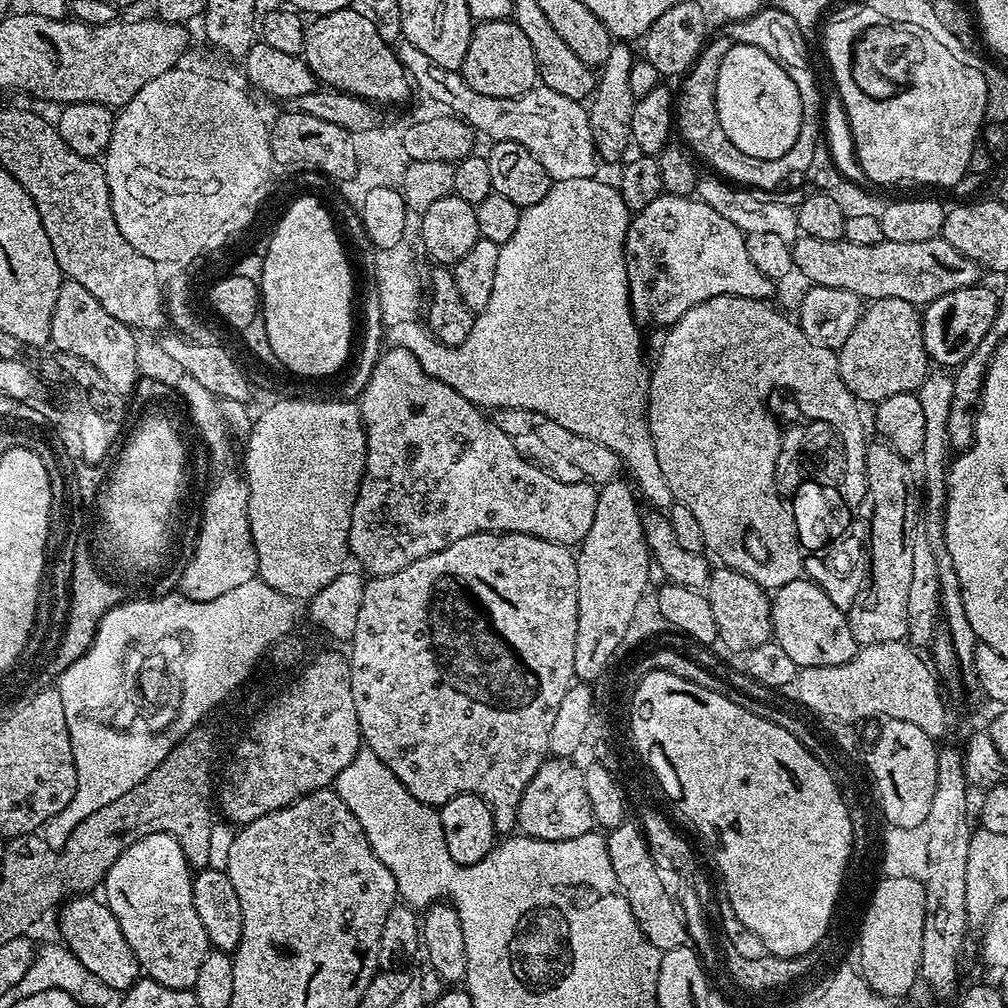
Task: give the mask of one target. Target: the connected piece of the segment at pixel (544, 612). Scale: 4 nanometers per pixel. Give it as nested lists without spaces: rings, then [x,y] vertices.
[[[479,532],[478,534],[470,534],[470,538],[458,538],[458,542],[446,546],[446,550],[442,550],[438,554],[430,554],[426,558],[406,566],[406,570],[398,570],[398,574],[373,576],[365,583],[361,610],[358,613],[358,620],[355,623],[355,629],[350,641],[350,647],[352,647],[352,656],[350,652],[350,663],[352,665],[350,686],[354,690],[354,710],[358,710],[360,739],[363,747],[367,751],[373,752],[388,767],[390,774],[394,774],[394,778],[398,778],[398,782],[402,782],[402,786],[406,786],[406,790],[410,790],[410,794],[414,794],[414,798],[418,798],[418,802],[439,806],[450,802],[450,798],[454,798],[458,794],[478,794],[478,798],[485,800],[492,808],[492,817],[496,823],[497,833],[508,834],[516,828],[516,811],[518,810],[518,802],[522,802],[522,792],[526,790],[526,786],[530,786],[530,778],[534,778],[534,774],[538,774],[538,766],[542,766],[549,755],[550,730],[554,730],[554,717],[558,715],[558,705],[561,704],[562,698],[566,698],[566,694],[572,689],[576,680],[574,646],[578,634],[577,586],[576,557],[565,545],[546,542],[542,538],[534,538],[530,534],[518,534],[517,532]]]

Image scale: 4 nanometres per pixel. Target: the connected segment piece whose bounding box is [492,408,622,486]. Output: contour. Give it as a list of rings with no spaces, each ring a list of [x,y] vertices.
[[[521,408],[497,409],[492,421],[507,437],[515,442],[515,449],[527,460],[543,468],[556,481],[573,484],[582,482],[601,485],[615,479],[622,468],[620,457],[606,446],[596,443],[590,438],[575,434],[558,422],[538,414],[537,411],[522,410]]]

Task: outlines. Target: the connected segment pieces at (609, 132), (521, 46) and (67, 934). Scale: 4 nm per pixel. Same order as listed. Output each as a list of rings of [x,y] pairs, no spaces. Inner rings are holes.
[[[613,43],[610,54],[606,54],[606,62],[599,65],[596,87],[592,89],[591,97],[586,104],[592,142],[601,161],[623,161],[624,151],[632,144],[632,115],[638,97],[630,94],[630,66],[634,53],[628,48],[631,47],[627,43]]]
[[[511,18],[482,20],[473,27],[470,46],[466,46],[466,58],[459,72],[472,89],[478,90],[478,94],[490,94],[490,98],[515,98],[538,84],[534,49]]]
[[[81,894],[69,899],[63,905],[64,913],[60,916],[60,936],[69,952],[73,952],[97,978],[102,978],[106,986],[115,992],[125,993],[137,980],[141,979],[142,969],[138,958],[134,958],[134,950],[130,950],[130,942],[126,942],[126,934],[122,934],[122,926],[118,926],[118,918],[110,914],[108,905],[103,899],[92,894]]]

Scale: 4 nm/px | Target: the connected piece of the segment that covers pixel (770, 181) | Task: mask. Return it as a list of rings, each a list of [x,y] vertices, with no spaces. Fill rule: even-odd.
[[[702,57],[692,64],[692,67],[686,72],[681,79],[680,88],[677,87],[674,96],[674,126],[677,133],[681,134],[681,141],[687,146],[688,150],[703,164],[703,162],[710,166],[713,173],[722,177],[725,181],[733,183],[739,187],[747,187],[749,189],[768,194],[777,191],[776,188],[784,180],[788,179],[794,174],[803,175],[813,162],[816,160],[816,152],[820,147],[823,129],[823,112],[802,112],[802,122],[799,123],[798,138],[786,154],[782,154],[779,158],[764,159],[752,158],[750,155],[738,150],[734,142],[726,137],[725,131],[722,129],[722,124],[718,121],[717,114],[717,80],[718,71],[721,64],[716,64],[716,68],[708,68],[702,66]]]

